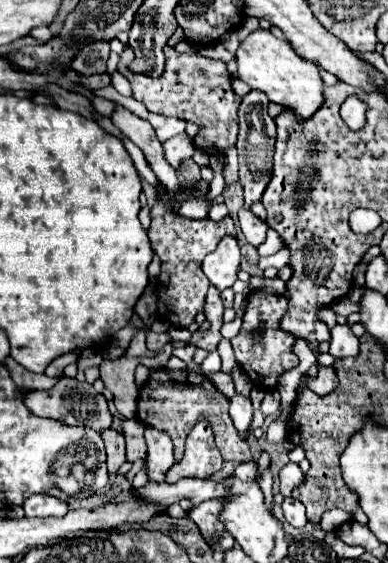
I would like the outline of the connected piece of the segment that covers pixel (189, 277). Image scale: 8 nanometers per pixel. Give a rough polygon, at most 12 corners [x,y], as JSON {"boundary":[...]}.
{"boundary":[[151,208],[147,230],[161,260],[159,318],[187,328],[209,290],[201,262],[231,216],[191,220]]}

